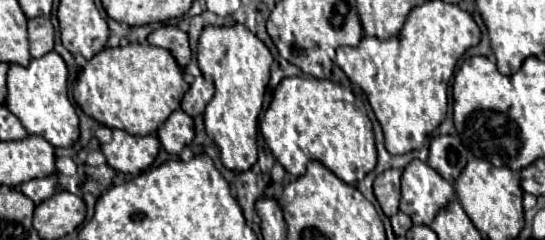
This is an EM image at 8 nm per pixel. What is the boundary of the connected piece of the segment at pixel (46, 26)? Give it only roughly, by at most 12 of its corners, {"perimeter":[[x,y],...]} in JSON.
{"perimeter":[[49,18],[29,20],[33,58],[53,50],[55,30]]}

